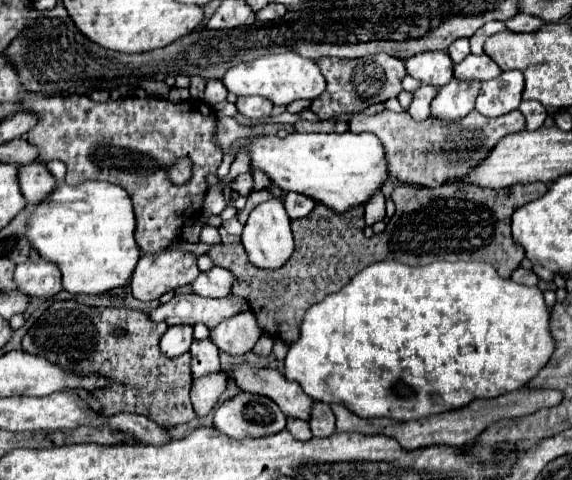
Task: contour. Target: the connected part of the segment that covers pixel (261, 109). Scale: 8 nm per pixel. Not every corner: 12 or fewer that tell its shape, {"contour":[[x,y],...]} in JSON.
{"contour":[[238,97],[238,113],[266,119],[272,103],[264,97]]}

